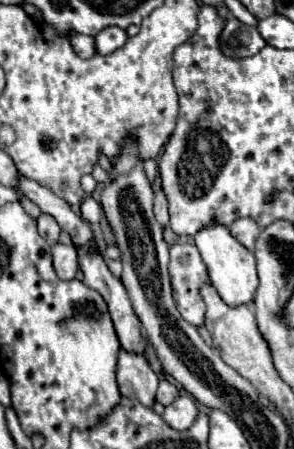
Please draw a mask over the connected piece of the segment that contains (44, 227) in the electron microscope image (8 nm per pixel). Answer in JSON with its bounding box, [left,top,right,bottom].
[37,214,61,246]

